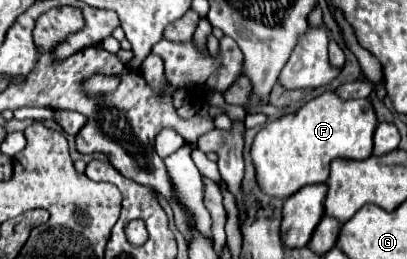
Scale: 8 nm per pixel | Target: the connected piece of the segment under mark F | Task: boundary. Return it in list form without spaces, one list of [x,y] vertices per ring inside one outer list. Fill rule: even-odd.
[[[327,90],[321,96],[305,102],[297,112],[287,114],[255,136],[251,158],[257,170],[257,182],[269,196],[289,198],[309,184],[319,184],[329,178],[329,164],[335,158],[369,158],[373,152],[373,132],[377,116],[369,100],[341,100]]]

